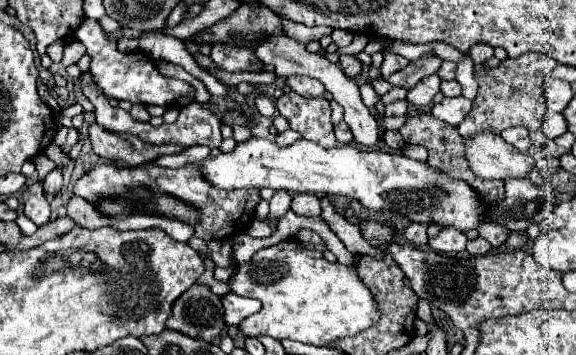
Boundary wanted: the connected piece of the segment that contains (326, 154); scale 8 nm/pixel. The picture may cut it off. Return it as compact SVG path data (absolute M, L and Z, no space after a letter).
M251 137L249 141L237 143L231 153L219 153L217 157L207 157L199 163L195 163L201 175L213 183L217 189L285 189L285 191L295 191L295 193L333 193L333 195L345 195L351 199L357 199L363 207L367 209L393 209L401 215L407 215L415 223L439 223L439 225L453 225L459 231L467 229L477 229L479 219L485 219L485 203L479 201L477 193L463 181L457 181L453 177L447 177L435 169L431 169L425 161L415 161L399 151L365 151L353 145L337 145L333 149L321 149L313 141L299 139L293 145L279 147L277 143L261 137Z

